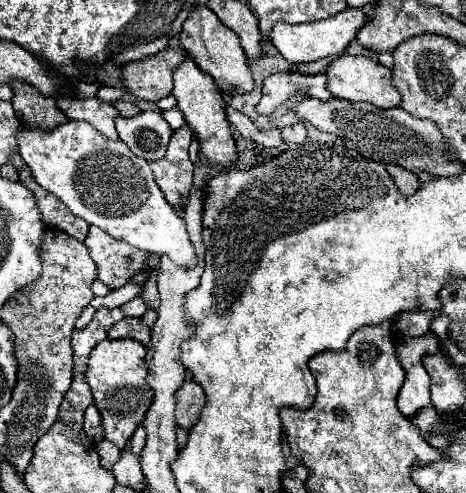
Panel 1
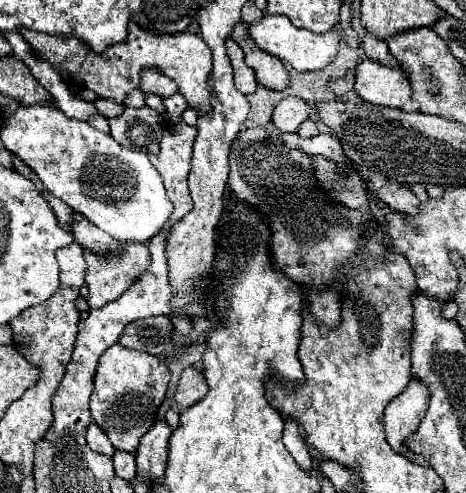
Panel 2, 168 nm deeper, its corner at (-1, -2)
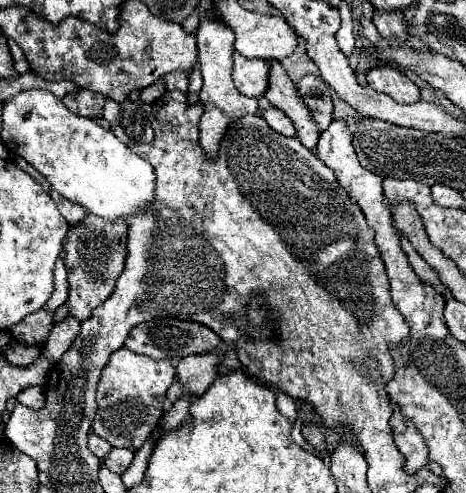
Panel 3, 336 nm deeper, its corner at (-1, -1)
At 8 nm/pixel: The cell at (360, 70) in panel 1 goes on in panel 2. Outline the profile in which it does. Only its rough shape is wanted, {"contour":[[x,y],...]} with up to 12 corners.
{"contour":[[365,58],[355,92],[369,104],[403,108],[413,90],[401,68]]}

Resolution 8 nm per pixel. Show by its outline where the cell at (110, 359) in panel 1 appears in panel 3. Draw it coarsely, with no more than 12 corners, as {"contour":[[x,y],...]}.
{"contour":[[117,349],[93,433],[137,451],[163,415],[169,359]]}

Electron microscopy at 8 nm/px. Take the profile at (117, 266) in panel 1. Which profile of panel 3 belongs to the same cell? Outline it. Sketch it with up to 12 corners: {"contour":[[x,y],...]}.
{"contour":[[55,189],[51,197],[69,225],[77,225],[87,211],[61,197]]}

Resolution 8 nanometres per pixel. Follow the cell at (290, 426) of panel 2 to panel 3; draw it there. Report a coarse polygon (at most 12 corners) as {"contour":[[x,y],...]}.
{"contour":[[277,393],[277,409],[291,423],[297,419],[295,399]]}

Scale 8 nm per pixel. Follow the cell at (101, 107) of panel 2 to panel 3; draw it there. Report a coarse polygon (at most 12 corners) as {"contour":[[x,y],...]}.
{"contour":[[87,89],[61,99],[71,113],[101,117],[105,97]]}

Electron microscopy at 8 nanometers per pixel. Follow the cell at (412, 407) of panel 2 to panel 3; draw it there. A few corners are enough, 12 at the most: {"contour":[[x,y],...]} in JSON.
{"contour":[[393,403],[393,441],[405,455],[405,471],[427,465],[427,445]]}

